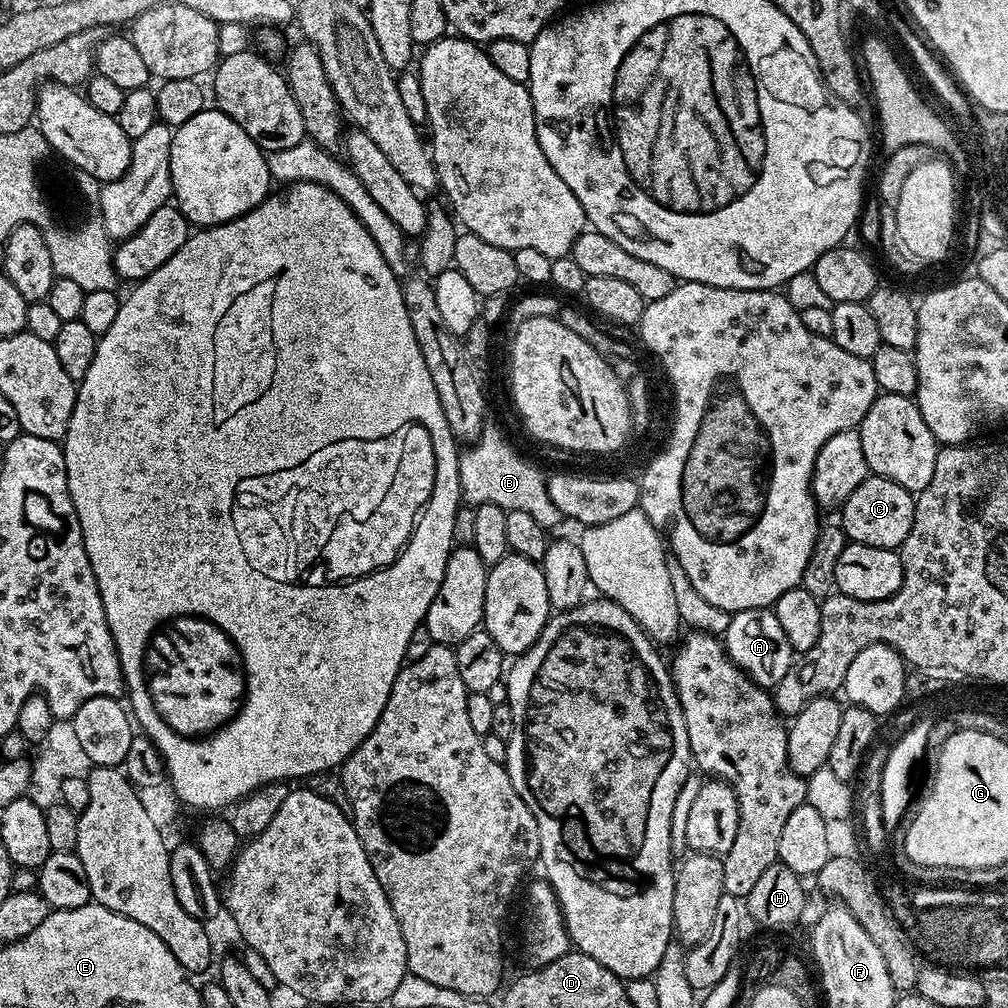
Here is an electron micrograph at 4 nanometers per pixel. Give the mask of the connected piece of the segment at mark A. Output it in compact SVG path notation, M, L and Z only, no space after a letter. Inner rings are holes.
M755 608L731 613L729 628L722 635L728 657L749 676L759 688L775 689L788 672L793 671L794 651L782 631L772 608Z

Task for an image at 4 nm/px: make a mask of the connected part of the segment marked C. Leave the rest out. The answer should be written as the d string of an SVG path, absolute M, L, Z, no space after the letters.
M869 474L860 483L858 490L854 490L850 498L846 498L838 520L844 529L845 537L851 543L896 550L906 542L910 526L914 526L915 509L916 496L913 493L898 486L898 482L890 482L890 478Z

